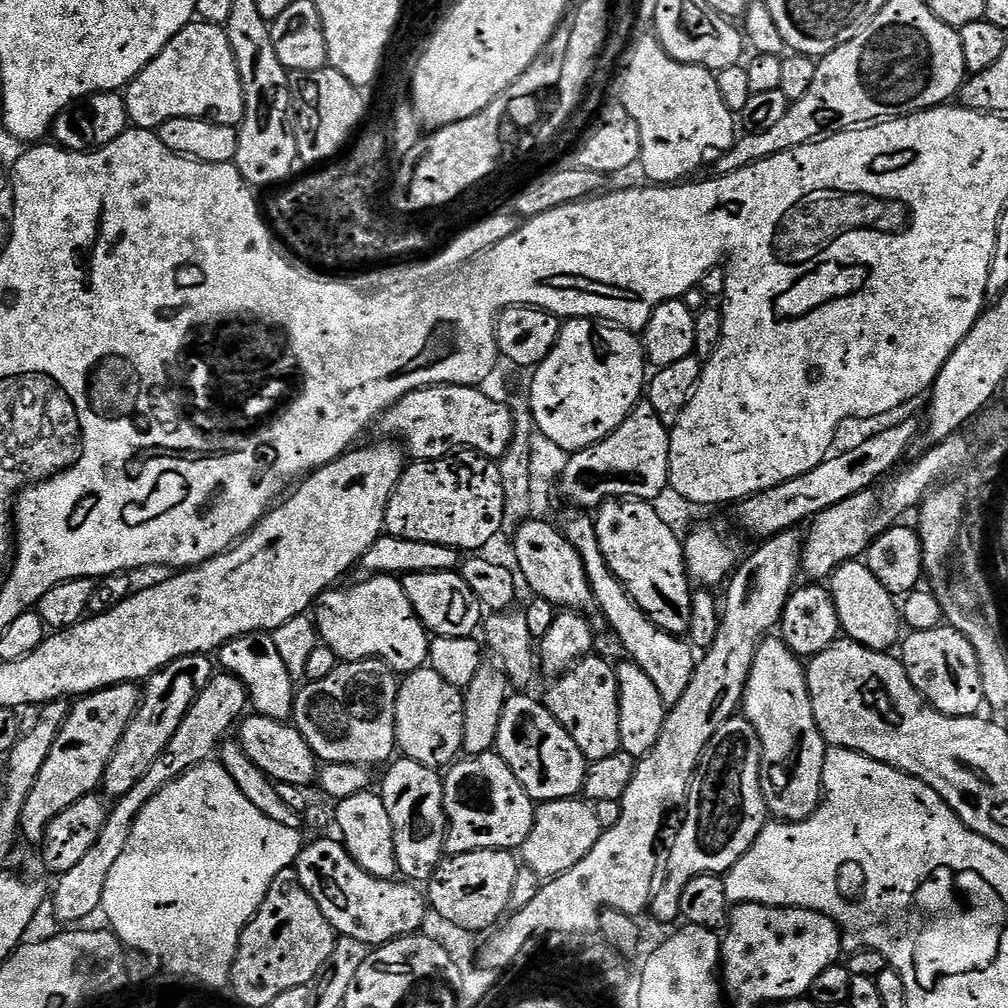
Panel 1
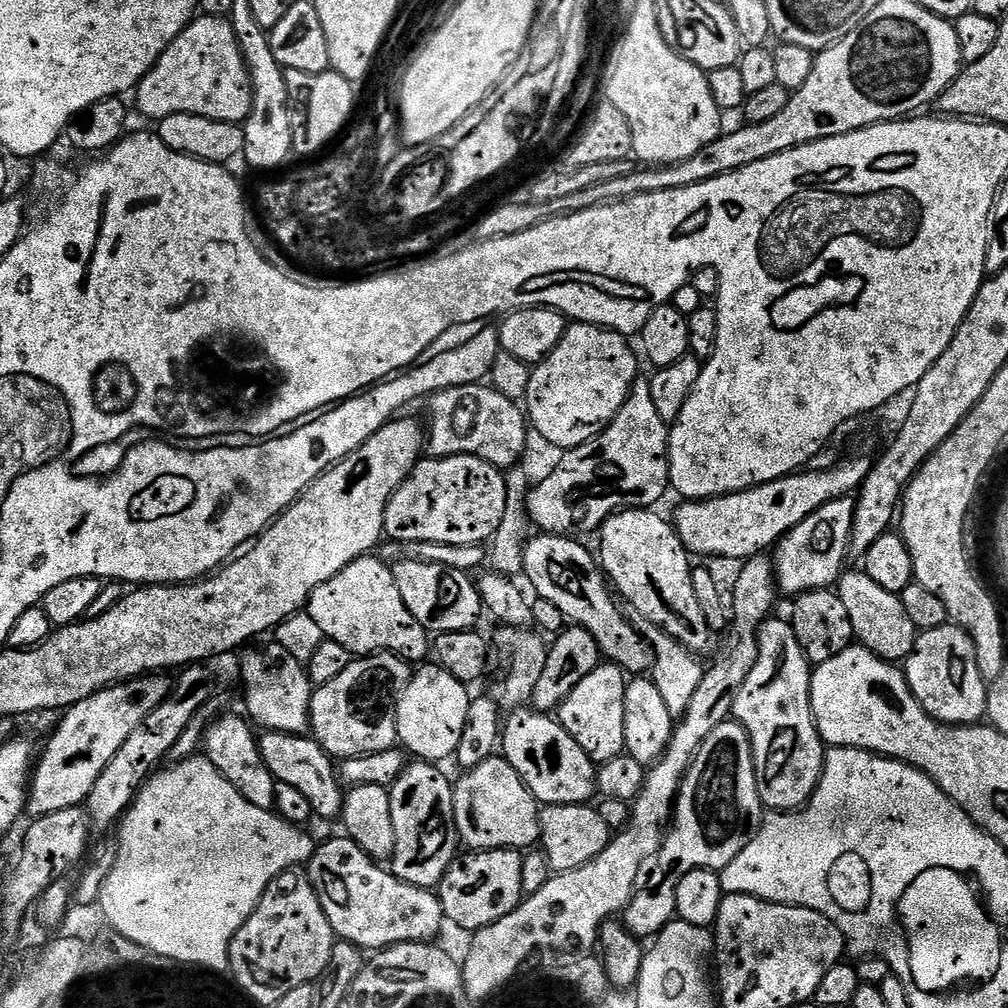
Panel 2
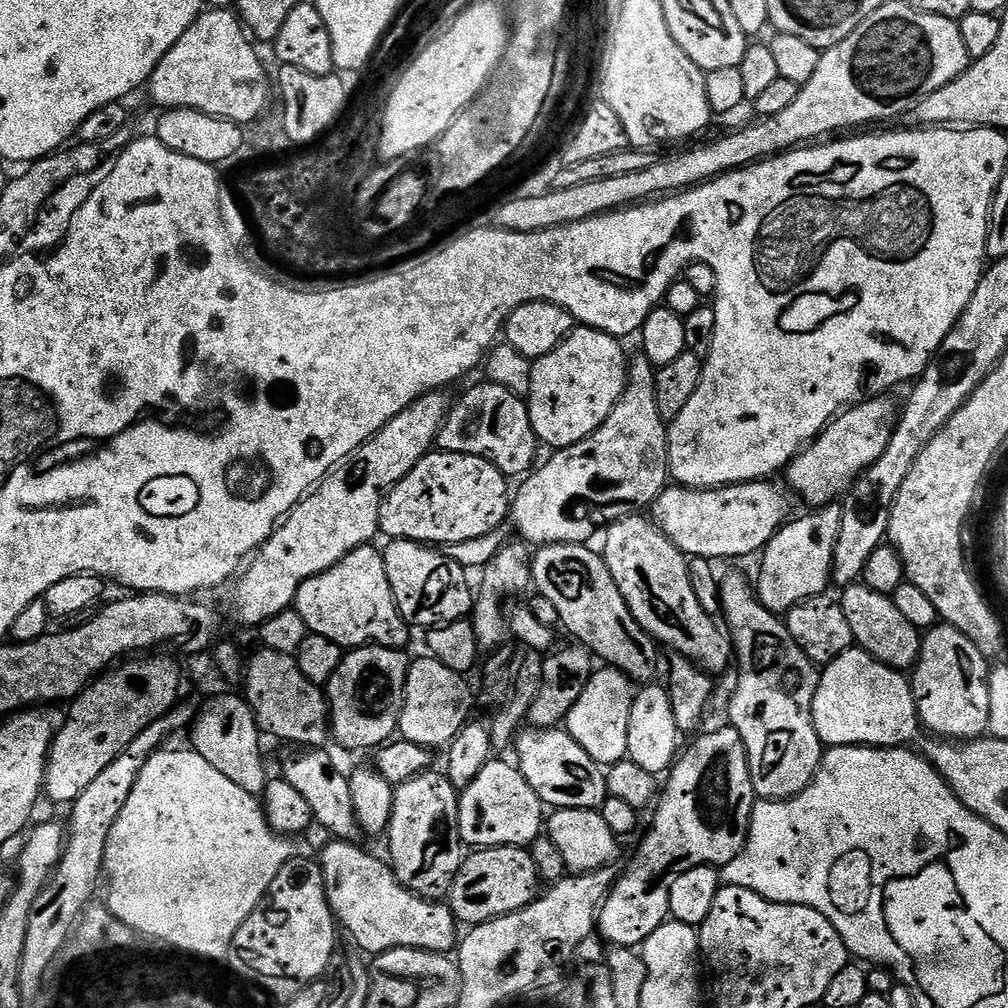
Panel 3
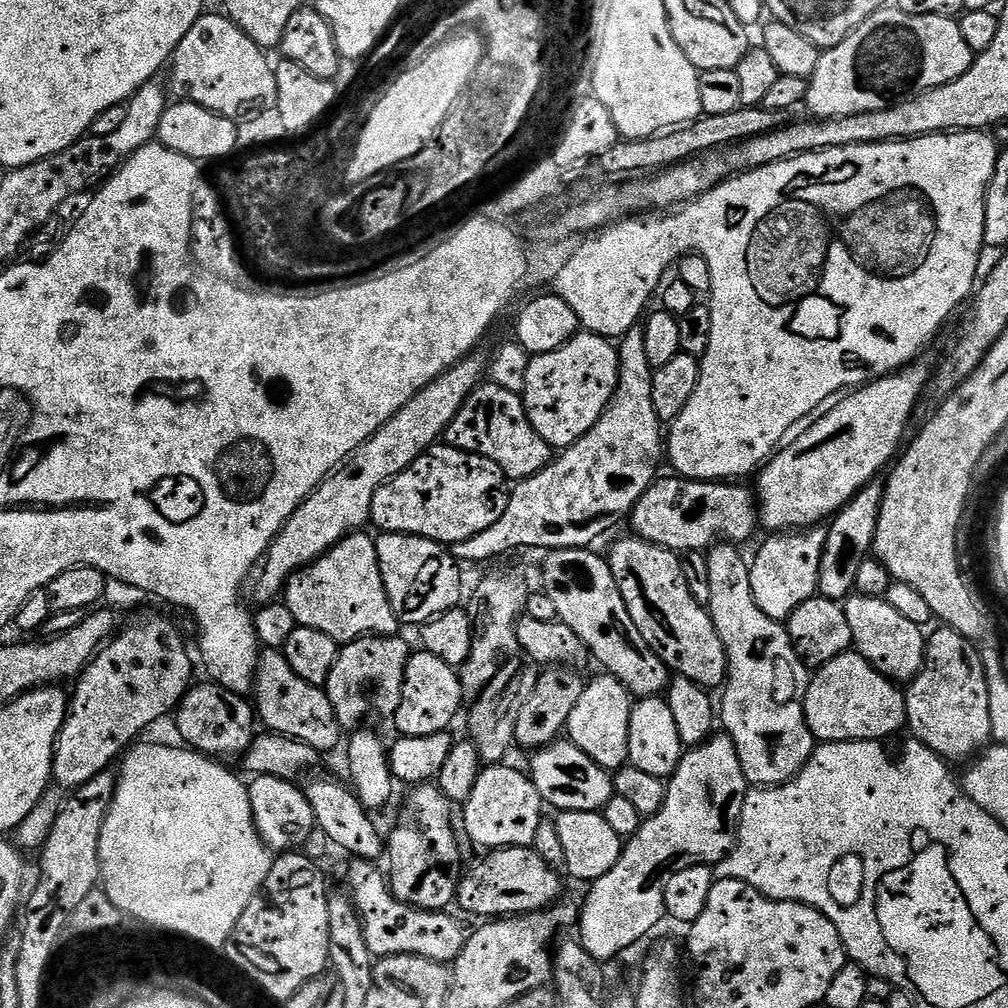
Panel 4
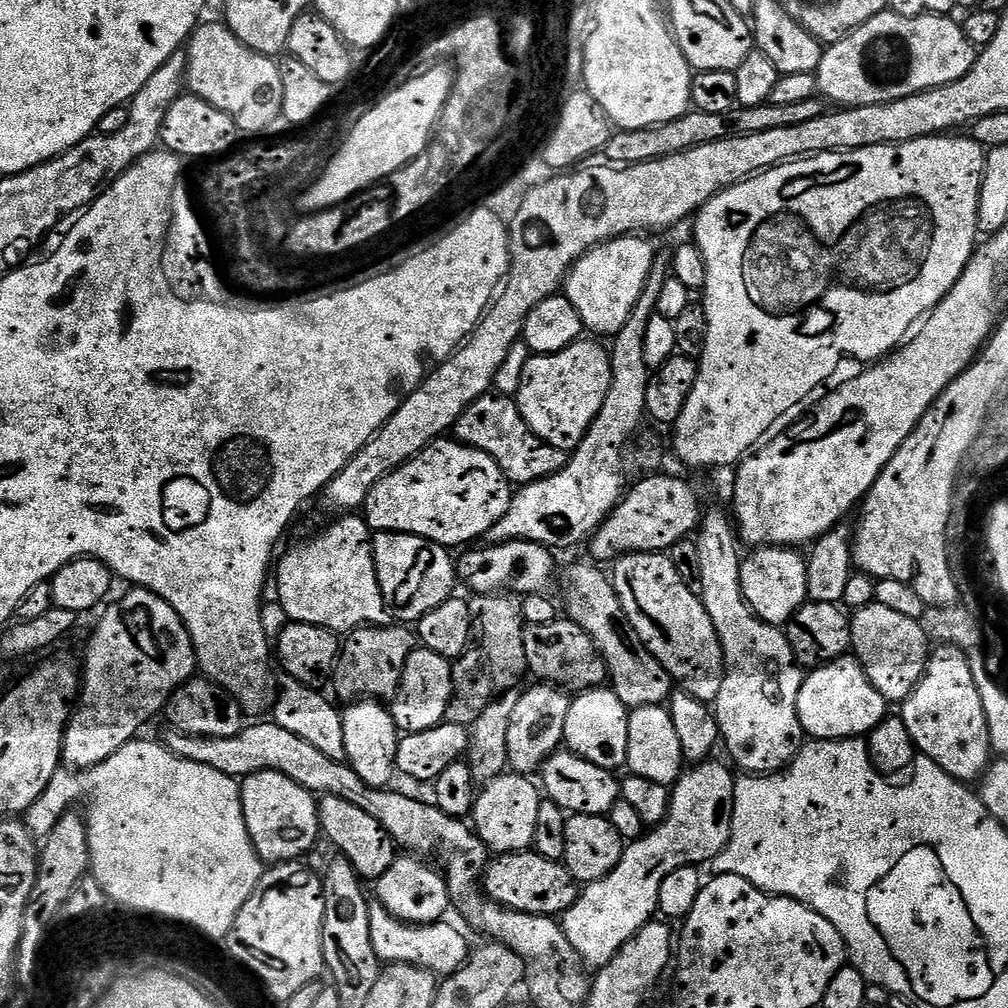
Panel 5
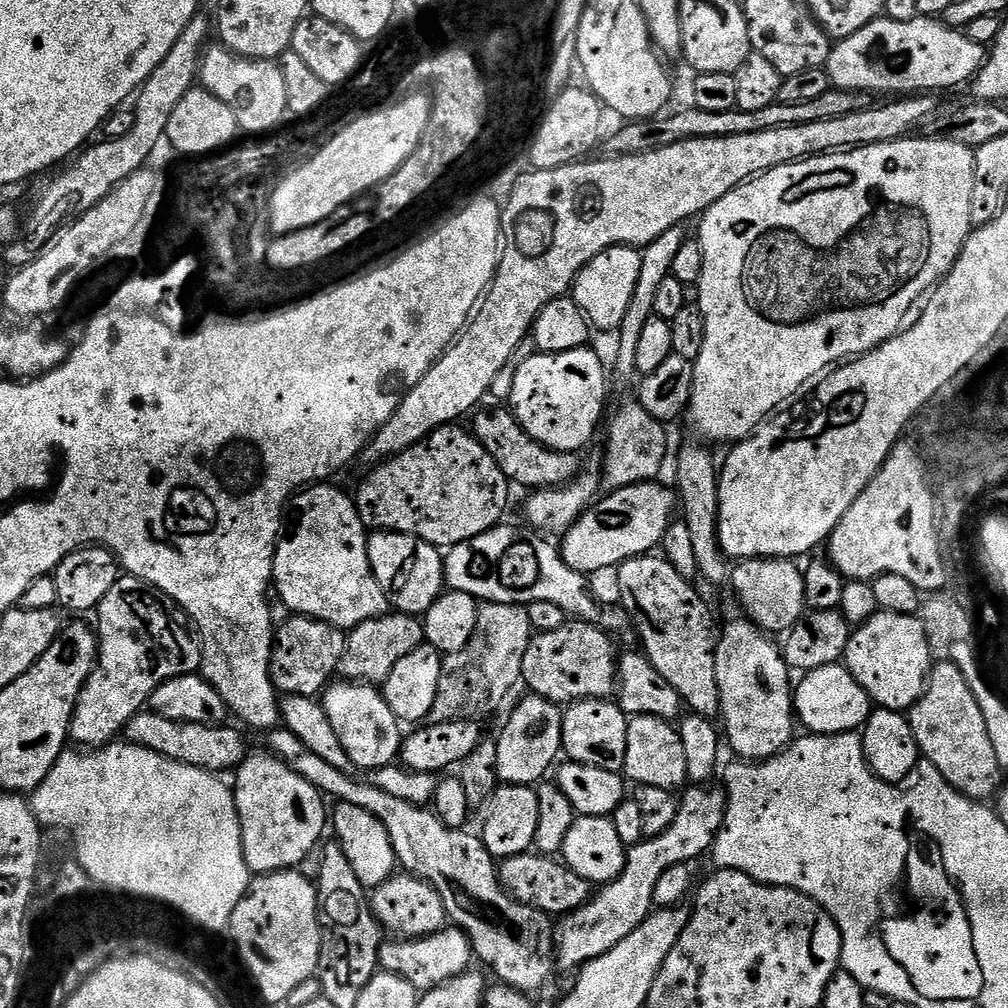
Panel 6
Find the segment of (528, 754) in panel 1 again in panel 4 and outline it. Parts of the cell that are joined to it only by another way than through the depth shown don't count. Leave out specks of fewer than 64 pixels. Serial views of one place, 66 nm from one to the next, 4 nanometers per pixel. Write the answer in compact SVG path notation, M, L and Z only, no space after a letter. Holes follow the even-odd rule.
M553 742L546 748L533 751L532 772L530 779L538 790L538 794L545 802L549 809L556 808L560 812L600 812L610 802L612 797L612 776L605 769L598 767L596 763L581 750L578 745L571 742Z

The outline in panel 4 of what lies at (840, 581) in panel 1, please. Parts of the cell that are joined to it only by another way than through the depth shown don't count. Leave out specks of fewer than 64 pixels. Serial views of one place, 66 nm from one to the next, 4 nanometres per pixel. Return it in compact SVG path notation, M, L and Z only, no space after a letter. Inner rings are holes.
M853 594L843 601L846 622L850 622L850 634L855 651L859 652L870 666L874 666L887 680L911 682L916 679L924 664L926 632L923 627L904 618L884 598L866 598Z

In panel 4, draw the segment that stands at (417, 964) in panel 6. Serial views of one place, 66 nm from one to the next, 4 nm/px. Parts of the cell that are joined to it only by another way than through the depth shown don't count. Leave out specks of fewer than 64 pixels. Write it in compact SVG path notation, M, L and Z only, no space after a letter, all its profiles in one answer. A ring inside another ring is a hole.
M353 859L348 868L348 888L352 907L360 922L360 933L364 935L366 946L374 958L385 956L417 956L433 960L435 964L451 965L464 949L466 932L447 911L427 912L403 904L394 898L388 886L385 873L376 869L377 865L365 860Z

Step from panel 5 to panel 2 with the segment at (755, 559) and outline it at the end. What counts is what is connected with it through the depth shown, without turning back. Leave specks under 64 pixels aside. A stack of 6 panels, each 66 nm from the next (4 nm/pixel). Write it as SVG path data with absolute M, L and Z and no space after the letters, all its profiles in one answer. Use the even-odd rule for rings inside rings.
M851 495L830 501L790 529L775 545L774 584L783 595L785 592L788 598L795 598L803 592L817 592L820 588L831 589L839 581L846 568L844 560L849 557L848 547L855 509L856 501Z

